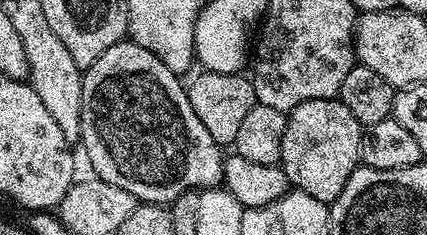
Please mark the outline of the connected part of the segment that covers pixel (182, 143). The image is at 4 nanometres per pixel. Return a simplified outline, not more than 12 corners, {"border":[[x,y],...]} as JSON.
{"border":[[124,40],[83,70],[79,142],[143,204],[223,158],[180,75]]}

